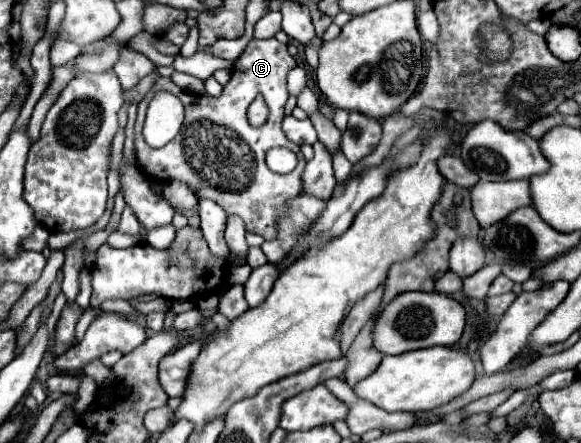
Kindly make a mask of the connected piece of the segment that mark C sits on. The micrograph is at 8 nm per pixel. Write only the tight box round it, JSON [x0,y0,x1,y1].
[135,39,305,241]

